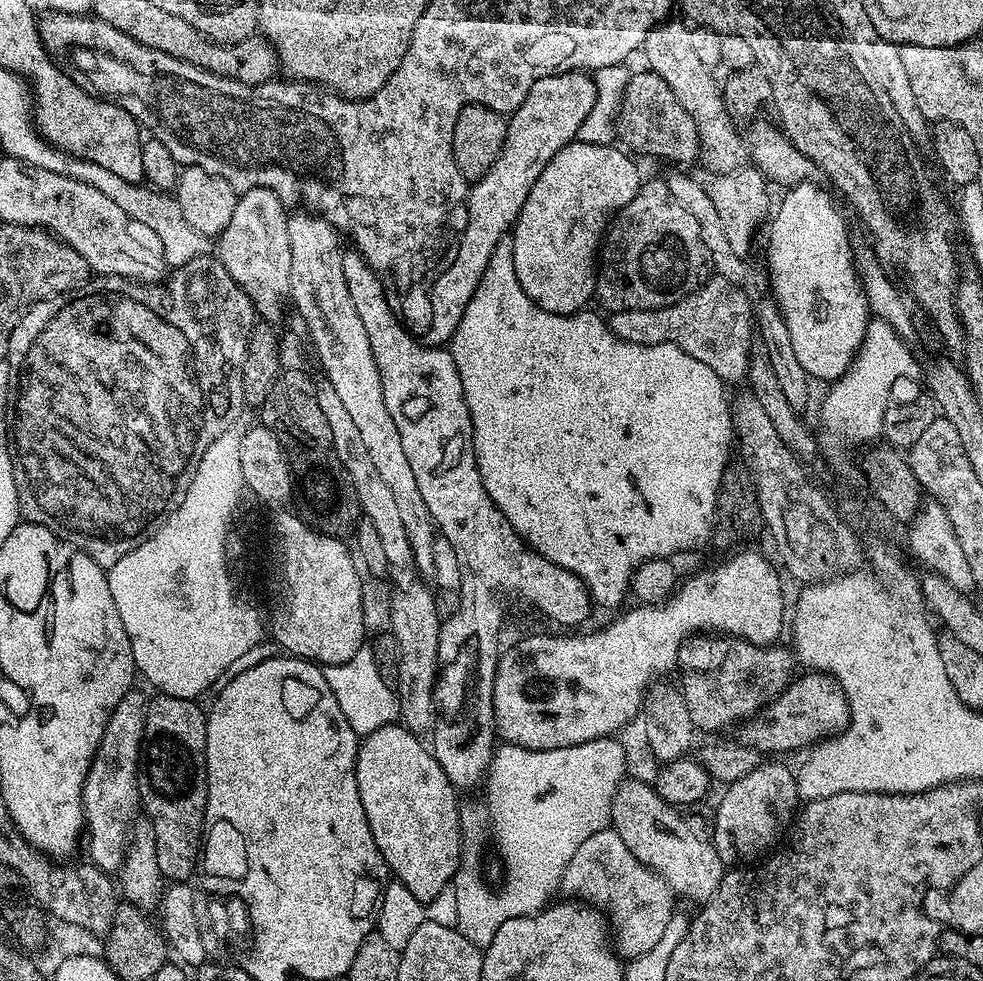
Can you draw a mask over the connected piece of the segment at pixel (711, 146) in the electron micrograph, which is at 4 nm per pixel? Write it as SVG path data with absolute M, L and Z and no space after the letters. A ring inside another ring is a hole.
M669 18L652 27L644 39L642 56L648 59L647 67L650 71L658 74L658 78L662 78L662 82L666 82L666 86L670 86L670 90L674 90L674 98L678 98L678 102L682 102L682 107L694 118L694 126L698 126L698 142L700 143L699 163L704 163L703 167L709 172L733 172L749 163L750 149L742 132L736 129L738 126L734 118L724 107L724 93L721 85L712 77L715 75L709 68L702 66L702 62L696 57L692 39L690 39L689 25L683 19L680 20Z

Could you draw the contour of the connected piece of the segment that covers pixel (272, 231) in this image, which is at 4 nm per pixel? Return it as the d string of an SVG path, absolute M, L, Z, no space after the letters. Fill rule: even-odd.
M252 188L237 195L234 214L226 222L226 230L218 237L218 259L226 266L230 278L252 300L261 321L276 322L289 303L290 230L285 201L269 188Z

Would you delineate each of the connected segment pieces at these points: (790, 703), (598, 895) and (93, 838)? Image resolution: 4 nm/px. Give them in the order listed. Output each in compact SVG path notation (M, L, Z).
M808 670L803 674L805 676L797 675L784 692L778 694L778 698L771 700L751 720L743 721L739 725L739 743L761 754L796 752L799 748L811 749L812 745L844 730L852 715L842 686L824 672Z
M611 827L603 828L598 834L590 834L590 838L586 838L586 842L578 846L578 854L570 858L564 876L560 880L559 891L565 892L568 895L565 897L573 901L590 904L604 913L610 925L611 935L614 937L614 951L625 961L647 954L661 940L662 933L666 931L666 922L670 922L674 911L672 905L674 893L667 882L651 868L642 866L642 862L638 862L638 858L630 854L626 842L622 842L622 838L618 838L618 834L613 832Z
M139 690L127 692L114 706L114 714L104 727L102 742L92 759L92 768L86 774L82 790L84 799L84 826L86 829L87 859L101 872L119 873L124 856L128 852L130 833L140 808L140 790L138 773L142 745L146 739L148 727L146 714L148 700Z

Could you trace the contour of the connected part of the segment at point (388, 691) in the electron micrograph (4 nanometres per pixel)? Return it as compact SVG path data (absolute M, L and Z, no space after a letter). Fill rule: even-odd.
M361 646L358 654L341 664L330 664L322 674L334 690L334 698L338 698L338 706L342 706L342 714L346 714L346 722L356 731L357 737L369 736L374 730L393 723L400 715L400 702L395 691L382 682L382 674L378 674L378 666L374 662L371 647Z

